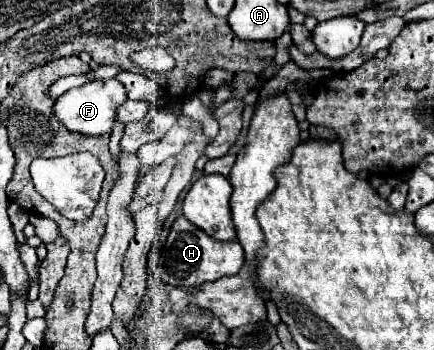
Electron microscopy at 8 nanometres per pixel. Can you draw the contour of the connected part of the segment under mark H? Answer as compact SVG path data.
M179 216L171 226L171 232L167 236L167 244L161 254L161 262L157 262L155 272L169 286L197 288L205 282L215 282L223 276L237 274L241 270L243 262L245 262L243 248L237 240L217 242L217 240L209 238L205 232L201 232L197 226L193 226L185 216Z

